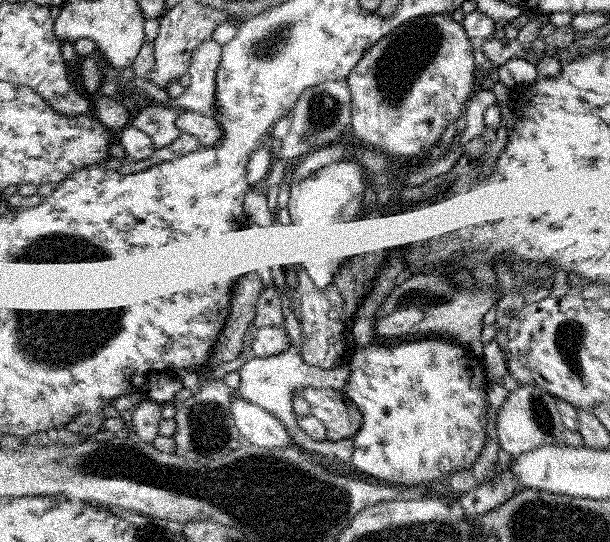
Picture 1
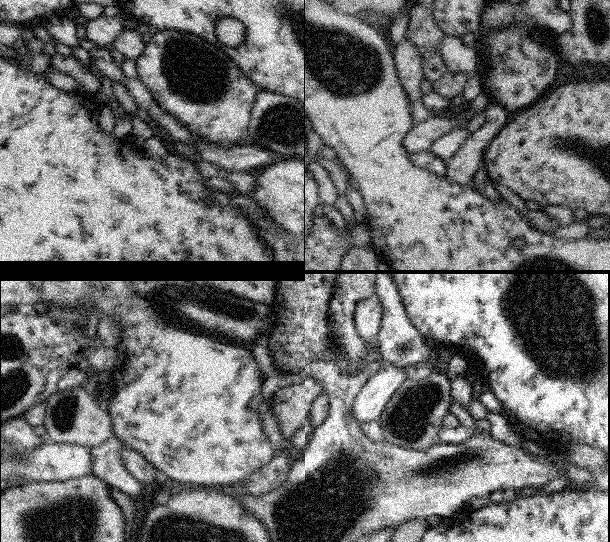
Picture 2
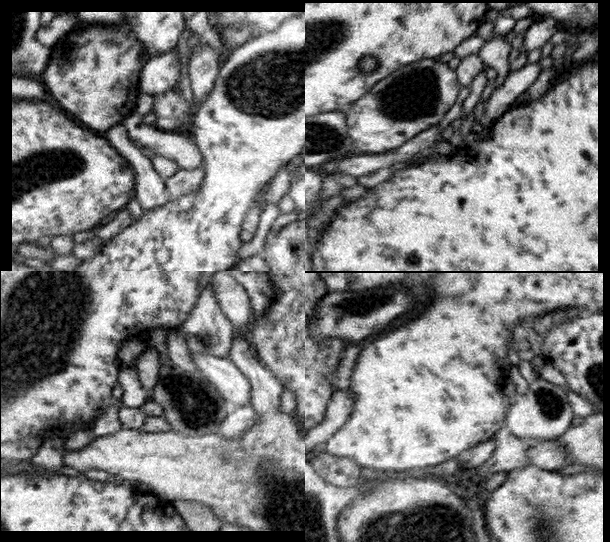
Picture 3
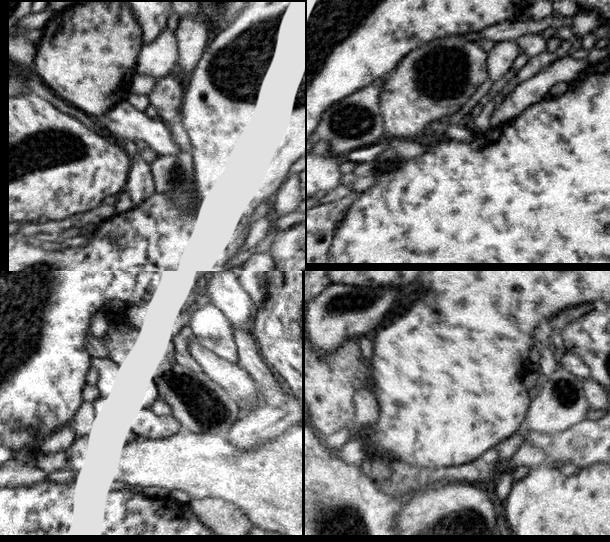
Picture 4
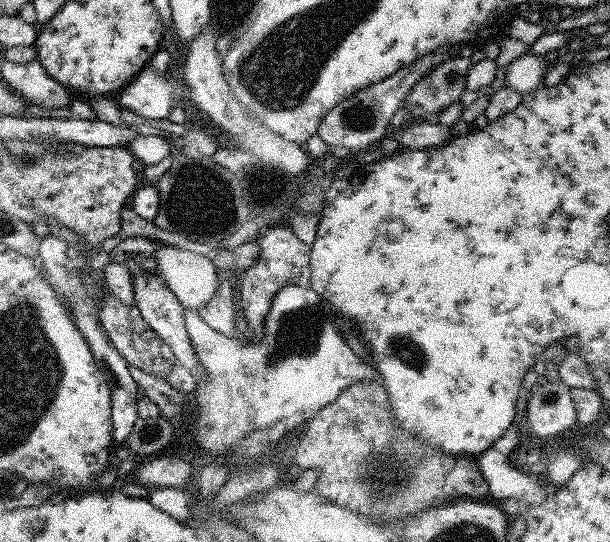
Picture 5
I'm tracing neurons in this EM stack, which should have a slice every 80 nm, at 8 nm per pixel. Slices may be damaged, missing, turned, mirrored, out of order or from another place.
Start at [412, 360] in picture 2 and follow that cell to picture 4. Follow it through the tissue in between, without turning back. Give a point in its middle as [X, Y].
[212, 329]

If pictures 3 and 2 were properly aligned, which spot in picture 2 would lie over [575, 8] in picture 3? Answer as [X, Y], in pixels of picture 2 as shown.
[17, 1]

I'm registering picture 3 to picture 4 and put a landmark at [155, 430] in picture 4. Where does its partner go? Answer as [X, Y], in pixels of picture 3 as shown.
[146, 429]

